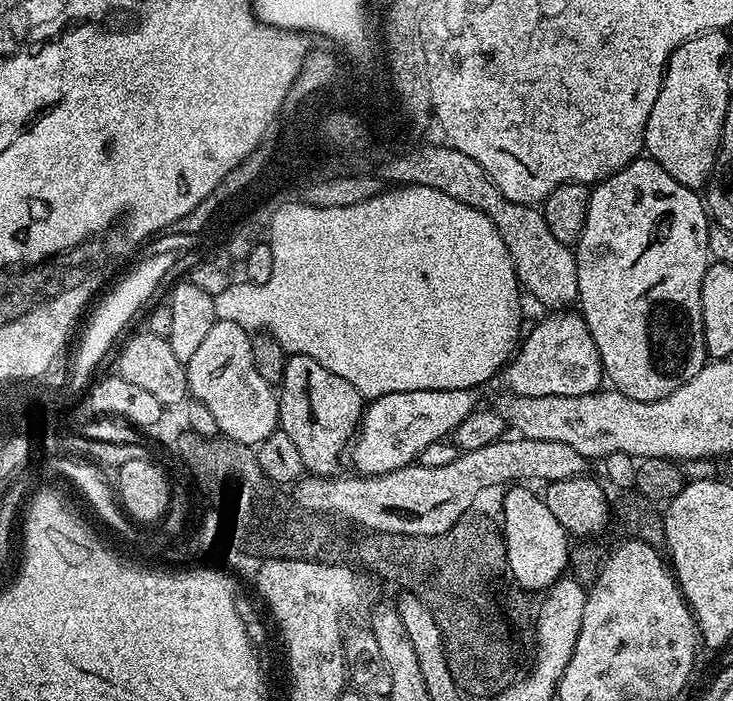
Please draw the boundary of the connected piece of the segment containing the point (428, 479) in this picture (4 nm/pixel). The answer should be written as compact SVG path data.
M508 439L495 440L490 446L482 446L482 450L460 452L446 466L429 467L413 462L381 476L351 474L325 478L306 474L291 485L290 495L307 512L346 516L354 523L361 524L368 532L422 535L444 531L468 507L472 496L485 486L532 482L528 480L565 480L583 476L589 471L589 457L578 454L578 450L562 442Z

